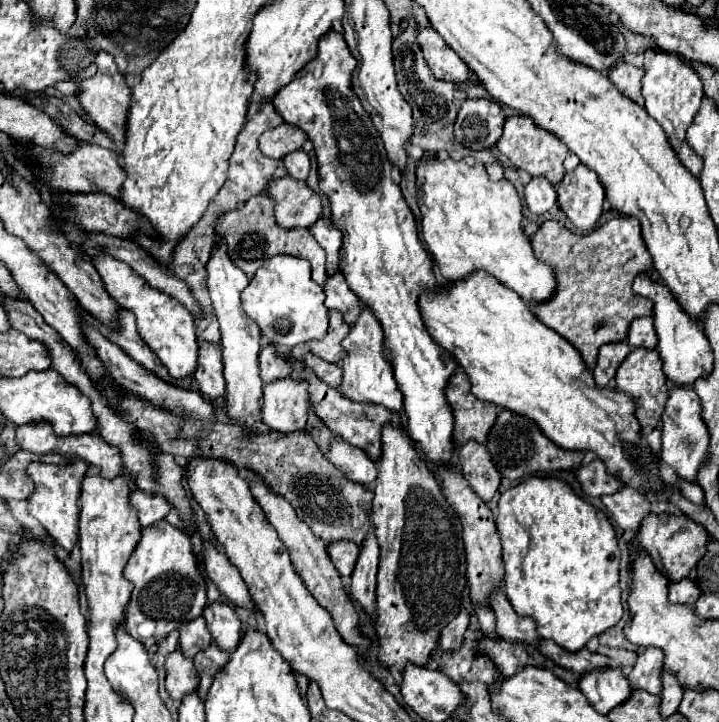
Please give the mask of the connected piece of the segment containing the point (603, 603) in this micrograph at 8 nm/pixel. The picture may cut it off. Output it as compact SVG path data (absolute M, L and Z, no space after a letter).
M529 476L521 484L509 488L499 500L497 530L503 544L507 600L517 614L535 620L537 632L543 638L555 640L559 646L565 646L565 650L581 650L593 636L603 634L621 620L621 550L617 546L615 528L599 508L581 500L565 482Z

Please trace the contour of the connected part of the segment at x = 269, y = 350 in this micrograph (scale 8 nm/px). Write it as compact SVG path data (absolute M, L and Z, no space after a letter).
M273 344L263 346L263 350L259 354L259 368L261 368L261 378L265 384L271 380L289 376L289 362L285 358L277 356Z

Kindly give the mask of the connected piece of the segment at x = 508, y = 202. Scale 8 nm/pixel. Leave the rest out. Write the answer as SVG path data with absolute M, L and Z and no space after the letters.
M433 158L433 160L419 162L417 184L419 184L419 192L423 196L423 198L419 198L423 240L445 280L459 282L459 280L465 280L469 274L483 270L489 276L493 276L495 280L499 280L503 286L509 286L513 292L517 292L529 304L531 304L531 300L549 302L553 298L553 292L557 288L553 266L535 258L533 248L531 248L531 238L523 232L523 226L521 226L521 220L523 220L521 198L511 182L489 180L483 164L469 166L465 160L455 162L455 160Z

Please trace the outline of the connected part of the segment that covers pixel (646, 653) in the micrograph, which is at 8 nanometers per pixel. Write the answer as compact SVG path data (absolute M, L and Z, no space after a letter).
M645 648L639 650L633 672L629 674L629 682L633 690L647 690L651 694L661 694L661 674L663 674L663 658L661 650Z

